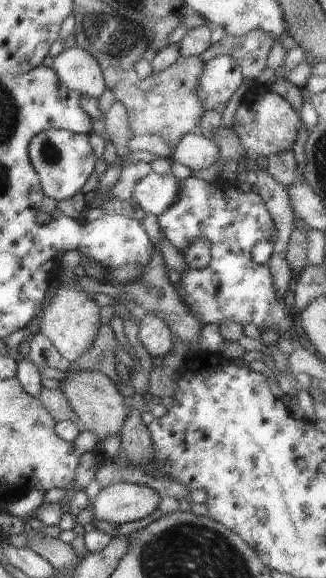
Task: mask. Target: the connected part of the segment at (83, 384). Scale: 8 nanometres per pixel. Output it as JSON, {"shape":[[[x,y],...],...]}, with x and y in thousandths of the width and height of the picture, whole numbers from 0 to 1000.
{"shape":[[[202,640],[193,656],[196,659],[181,659],[184,663],[193,663],[193,673],[184,673],[184,676],[196,678],[209,697],[233,713],[233,718],[242,720],[255,742],[291,749],[304,761],[325,760],[325,756],[337,756],[337,753],[353,749],[356,753],[368,753],[368,746],[374,746],[374,739],[380,739],[380,728],[387,728],[387,721],[393,721],[393,715],[399,715],[399,706],[387,704],[387,697],[380,697],[383,687],[374,685],[374,680],[356,671],[353,663],[328,649],[301,642]]]}

